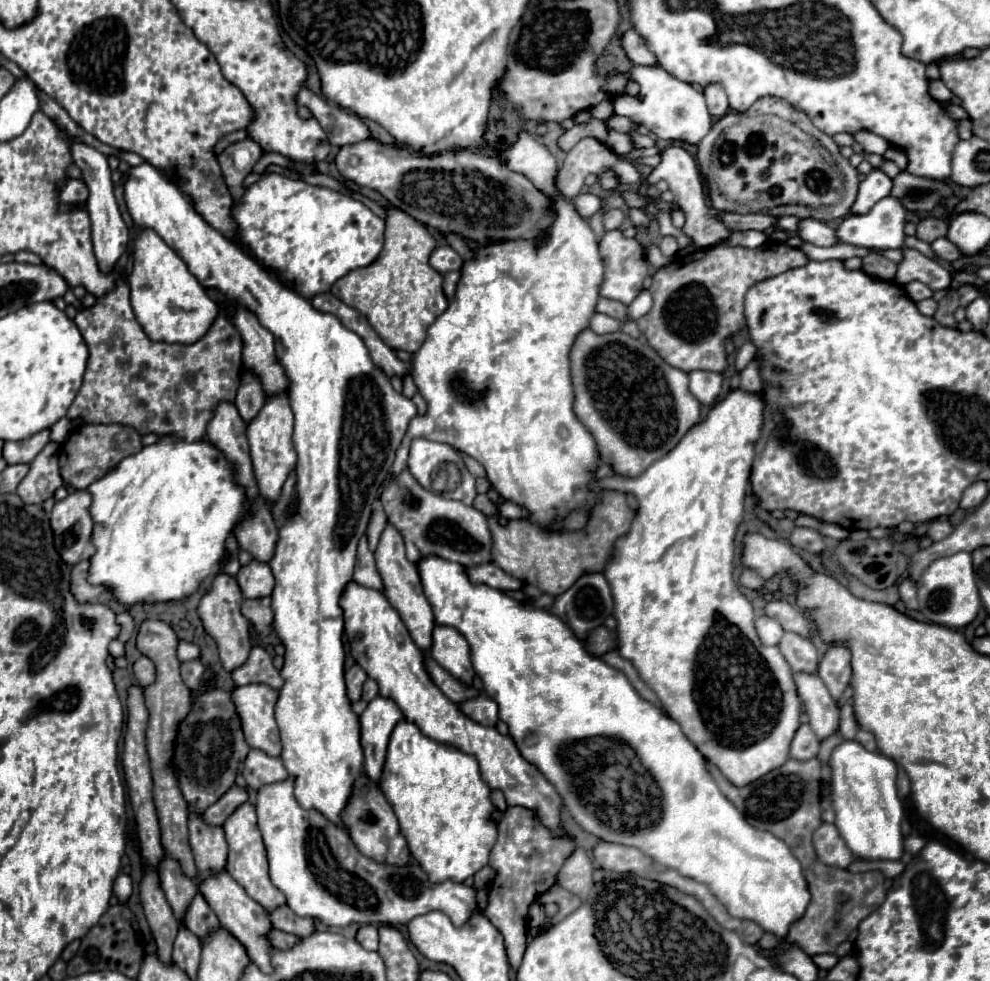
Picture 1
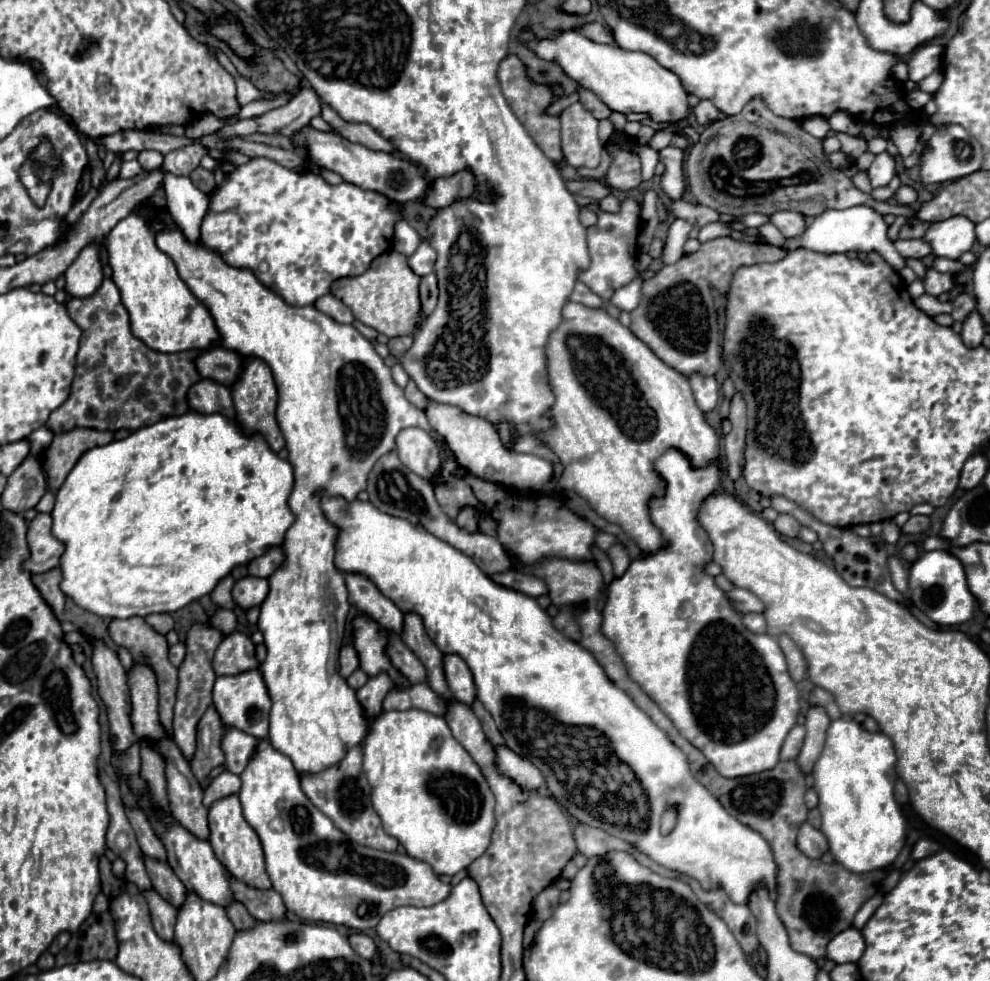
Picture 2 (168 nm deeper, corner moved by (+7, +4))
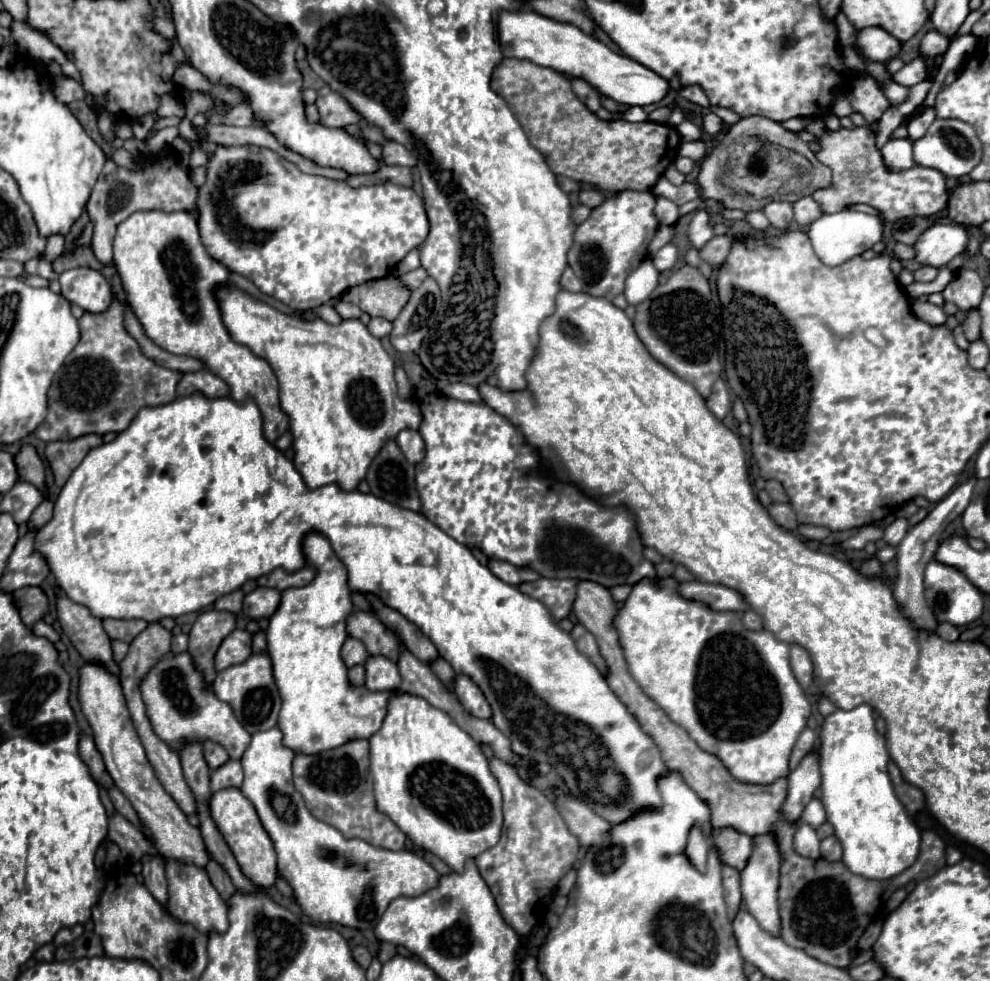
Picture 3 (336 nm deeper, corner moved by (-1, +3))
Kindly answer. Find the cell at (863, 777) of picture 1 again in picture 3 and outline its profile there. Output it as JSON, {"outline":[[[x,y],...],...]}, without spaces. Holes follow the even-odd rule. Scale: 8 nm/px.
{"outline":[[[870,705],[852,711],[836,709],[820,731],[822,803],[836,839],[842,843],[842,863],[866,879],[888,879],[908,869],[920,849],[920,831],[894,793],[888,775],[886,737],[876,731]]]}

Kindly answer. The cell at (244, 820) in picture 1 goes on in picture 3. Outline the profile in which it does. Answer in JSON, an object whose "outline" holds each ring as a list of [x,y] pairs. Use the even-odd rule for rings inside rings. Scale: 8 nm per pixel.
{"outline":[[[224,789],[224,791],[218,791],[212,795],[212,801],[210,801],[210,815],[212,815],[212,821],[216,823],[218,831],[222,833],[224,841],[228,843],[228,847],[232,849],[242,873],[256,885],[264,887],[264,889],[270,889],[274,883],[276,883],[276,851],[274,851],[274,845],[268,837],[268,833],[264,831],[258,815],[256,815],[256,809],[254,805],[242,795],[240,789]]]}

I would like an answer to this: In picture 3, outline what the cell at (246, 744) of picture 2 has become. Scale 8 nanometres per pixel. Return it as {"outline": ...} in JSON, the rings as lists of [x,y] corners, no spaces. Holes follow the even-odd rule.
{"outline":[[[188,653],[164,655],[142,679],[140,691],[156,735],[176,751],[182,747],[184,741],[212,739],[228,751],[230,759],[240,759],[244,755],[252,735],[238,723],[228,703],[216,699],[212,691],[204,691],[202,675],[194,669]]]}

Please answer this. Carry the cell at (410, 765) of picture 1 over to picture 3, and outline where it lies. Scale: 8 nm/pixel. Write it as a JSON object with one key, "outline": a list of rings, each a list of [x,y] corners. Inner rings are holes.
{"outline":[[[410,693],[390,699],[388,715],[380,731],[370,737],[370,773],[374,777],[378,809],[386,813],[416,847],[440,857],[452,871],[464,871],[466,859],[474,859],[500,841],[502,795],[498,781],[488,769],[488,759],[462,727],[456,727],[444,711],[428,705],[426,699]]]}

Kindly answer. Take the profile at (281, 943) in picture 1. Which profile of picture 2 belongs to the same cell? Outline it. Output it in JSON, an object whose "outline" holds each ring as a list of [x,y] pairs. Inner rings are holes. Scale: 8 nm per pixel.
{"outline":[[[230,900],[230,902],[228,902],[226,914],[228,914],[228,918],[230,918],[230,922],[234,924],[236,930],[248,930],[248,928],[252,928],[254,922],[256,922],[256,920],[248,914],[248,910],[246,910],[240,902],[236,902],[236,900]]]}

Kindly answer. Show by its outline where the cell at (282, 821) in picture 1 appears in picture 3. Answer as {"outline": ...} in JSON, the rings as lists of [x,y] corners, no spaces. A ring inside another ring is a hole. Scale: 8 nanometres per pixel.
{"outline":[[[278,727],[254,733],[240,759],[244,767],[240,791],[256,807],[278,855],[278,875],[292,885],[294,899],[304,915],[318,923],[340,923],[366,931],[376,927],[392,899],[416,897],[440,883],[440,873],[416,853],[388,851],[362,839],[346,839],[338,829],[316,819],[294,789],[294,757],[294,751],[282,745]]]}

